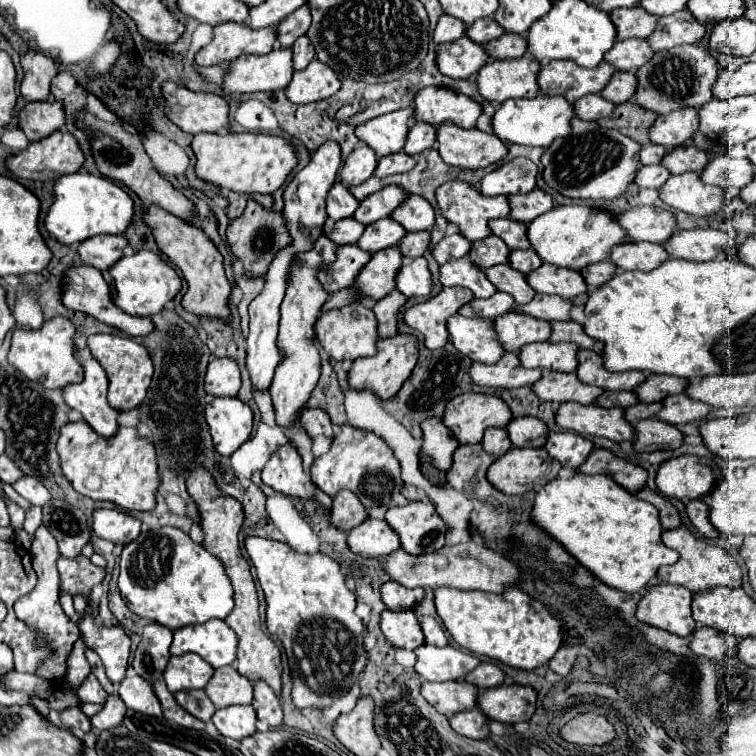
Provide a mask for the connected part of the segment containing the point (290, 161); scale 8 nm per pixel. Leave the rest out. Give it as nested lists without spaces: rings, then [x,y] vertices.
[[[199,133],[193,137],[193,153],[197,157],[197,177],[237,193],[275,193],[291,171],[297,167],[295,147],[277,135],[265,133]]]

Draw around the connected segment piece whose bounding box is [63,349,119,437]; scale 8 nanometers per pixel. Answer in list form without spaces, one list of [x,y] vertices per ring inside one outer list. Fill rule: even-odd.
[[[75,349],[75,357],[81,361],[85,369],[85,379],[81,383],[69,383],[63,387],[63,399],[65,403],[79,411],[83,419],[103,437],[111,437],[119,423],[115,411],[107,403],[107,377],[103,367],[93,357],[81,357],[81,353]]]

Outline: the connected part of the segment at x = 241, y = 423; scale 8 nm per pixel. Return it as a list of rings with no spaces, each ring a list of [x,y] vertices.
[[[215,397],[205,407],[205,419],[221,455],[231,455],[253,429],[253,411],[239,397]]]

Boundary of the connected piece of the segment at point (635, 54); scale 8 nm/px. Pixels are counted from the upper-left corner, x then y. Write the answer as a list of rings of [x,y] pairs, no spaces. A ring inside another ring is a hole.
[[[625,39],[617,41],[611,51],[607,51],[605,61],[609,61],[619,71],[631,71],[635,73],[639,67],[643,67],[653,57],[653,49],[645,39]]]

